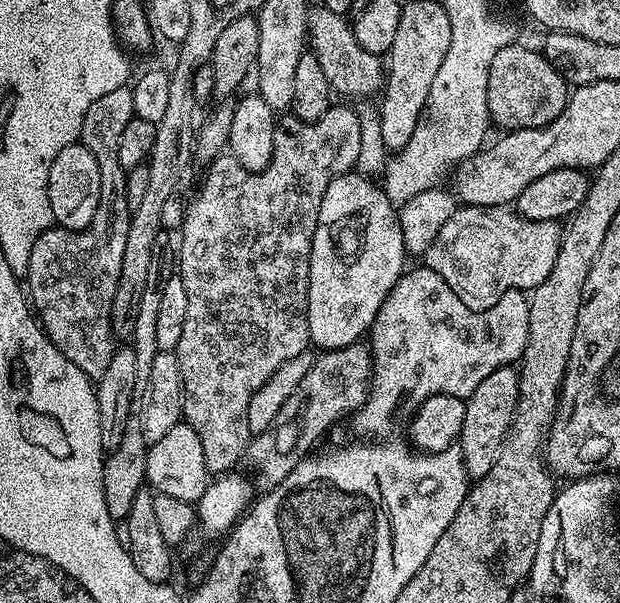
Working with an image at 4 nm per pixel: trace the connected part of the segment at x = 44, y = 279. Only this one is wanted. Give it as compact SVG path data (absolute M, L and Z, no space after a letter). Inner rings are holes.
M130 85L108 92L106 96L89 104L89 112L85 112L83 121L81 141L90 148L93 156L97 156L97 168L101 168L101 200L97 204L97 212L84 230L46 230L37 244L33 244L33 256L29 258L29 268L25 275L26 289L43 329L55 341L61 353L73 360L73 364L77 364L77 368L81 368L81 372L85 372L92 380L105 375L117 349L116 339L111 333L111 309L113 298L117 296L117 280L121 280L121 260L125 257L125 240L129 237L129 220L133 209L127 199L127 171L121 168L117 150L121 144L121 132L125 132L125 124L129 124L133 117L135 109Z

